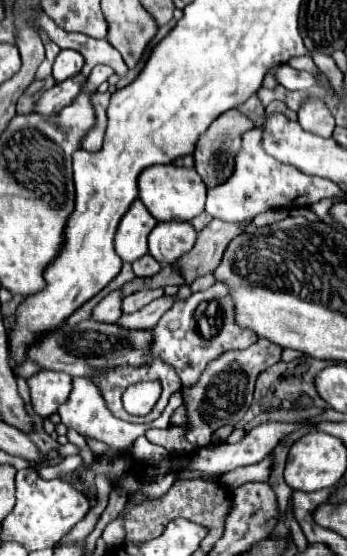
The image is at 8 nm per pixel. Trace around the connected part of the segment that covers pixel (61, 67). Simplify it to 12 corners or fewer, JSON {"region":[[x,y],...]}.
{"region":[[60,51],[52,77],[64,81],[80,73],[84,59],[78,51]]}

